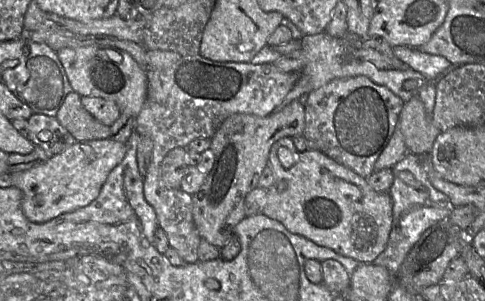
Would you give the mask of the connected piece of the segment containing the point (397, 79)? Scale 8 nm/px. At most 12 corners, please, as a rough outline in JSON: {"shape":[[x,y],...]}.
{"shape":[[305,35],[305,66],[284,105],[334,79],[365,76],[407,103],[403,83],[424,75],[351,57],[345,38]]}

